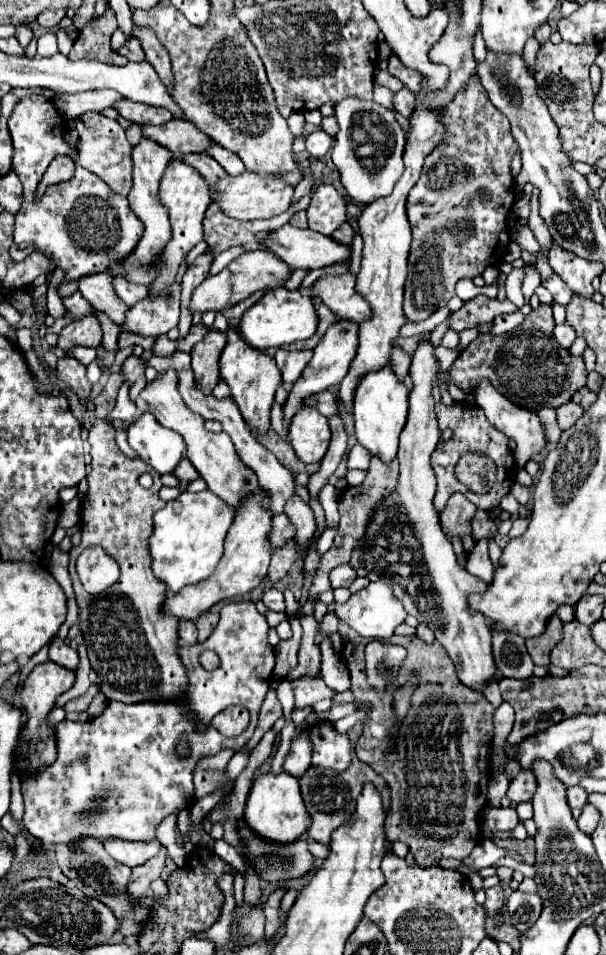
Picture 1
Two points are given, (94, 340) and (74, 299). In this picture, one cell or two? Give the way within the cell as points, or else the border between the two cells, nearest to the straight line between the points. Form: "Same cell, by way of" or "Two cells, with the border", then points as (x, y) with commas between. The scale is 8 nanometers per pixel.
Two cells, with the border (59, 335), (59, 332), (67, 324), (69, 324), (69, 322), (72, 322), (74, 319), (79, 319), (83, 316), (88, 316), (89, 314), (95, 314)

